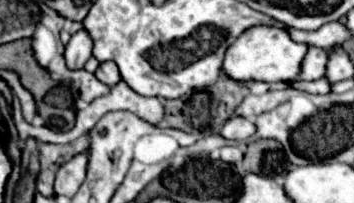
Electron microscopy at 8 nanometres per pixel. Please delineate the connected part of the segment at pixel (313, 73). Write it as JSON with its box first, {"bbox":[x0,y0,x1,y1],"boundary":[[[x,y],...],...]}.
{"bbox":[301,46,337,80],"boundary":[[[311,46],[305,60],[303,60],[303,68],[301,68],[301,80],[317,80],[321,76],[325,76],[325,64],[329,62],[329,56],[333,52],[337,52],[337,48],[331,48],[331,50],[325,50],[325,48],[317,48],[317,46]]]}

